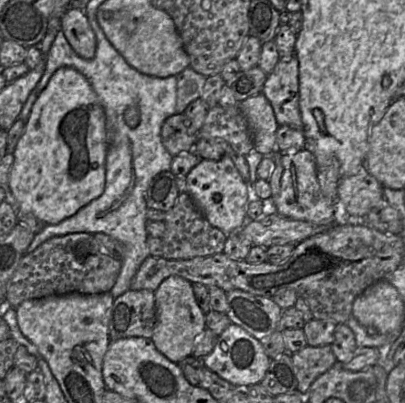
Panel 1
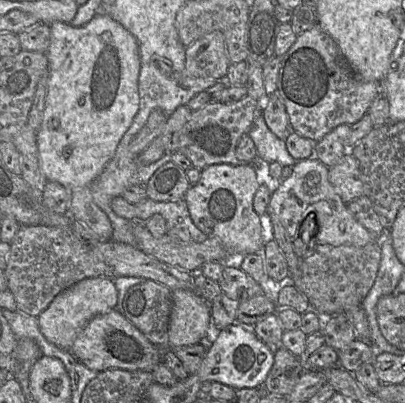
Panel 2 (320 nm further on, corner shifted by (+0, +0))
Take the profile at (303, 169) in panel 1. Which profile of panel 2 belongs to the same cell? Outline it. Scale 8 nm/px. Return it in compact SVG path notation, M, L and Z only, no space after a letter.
M319 159L298 160L293 166L292 174L272 193L268 212L277 216L293 240L301 237L301 225L309 213L316 214L317 232L314 237L318 244L361 247L377 240L348 210L330 183L328 173L329 168Z

